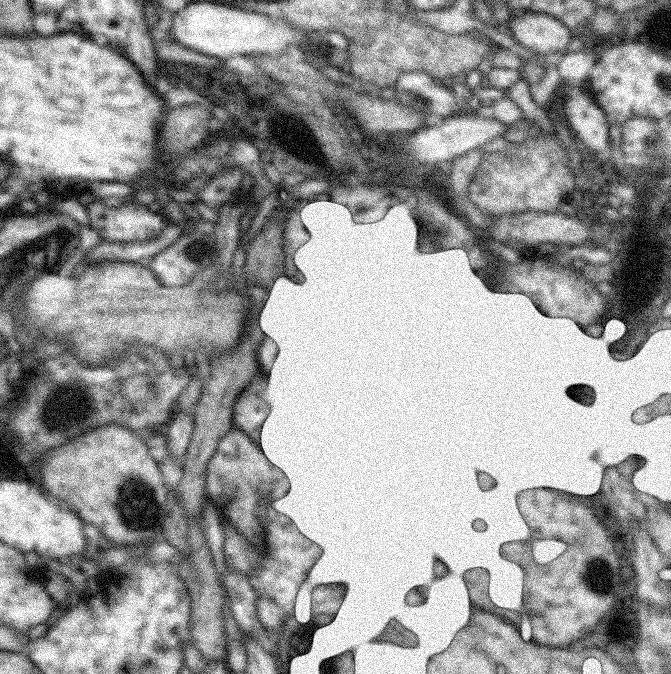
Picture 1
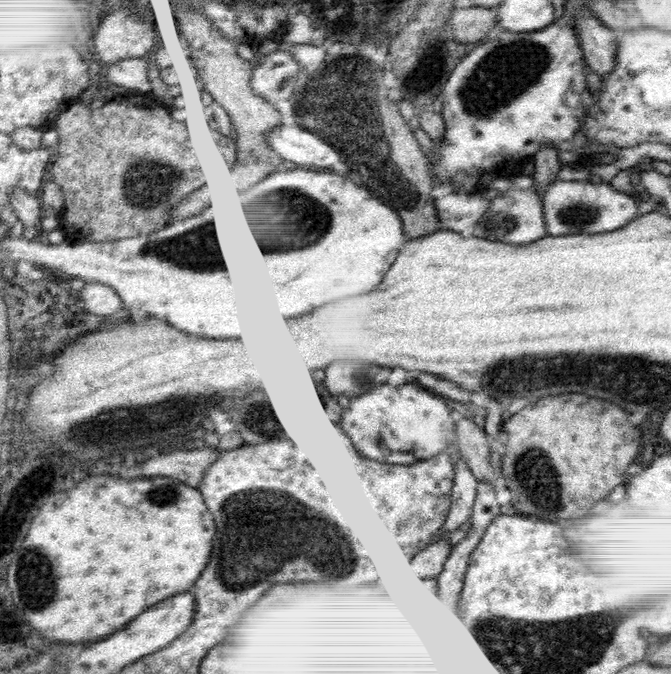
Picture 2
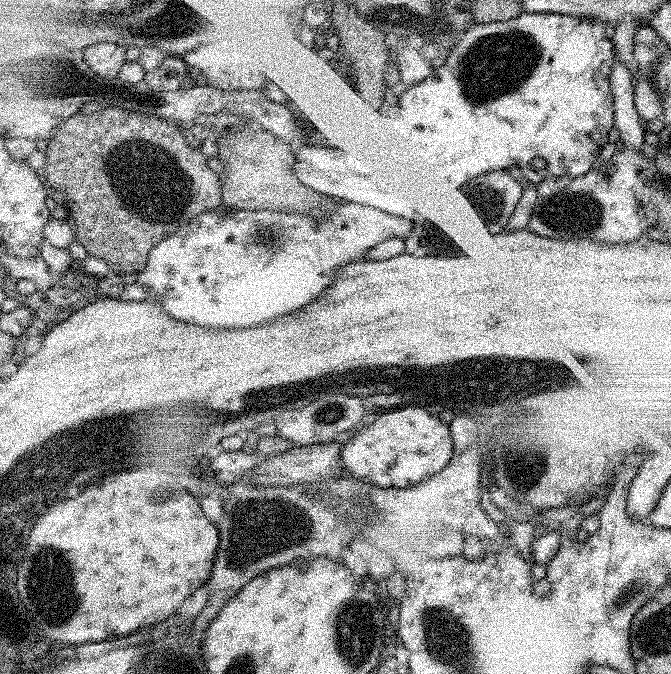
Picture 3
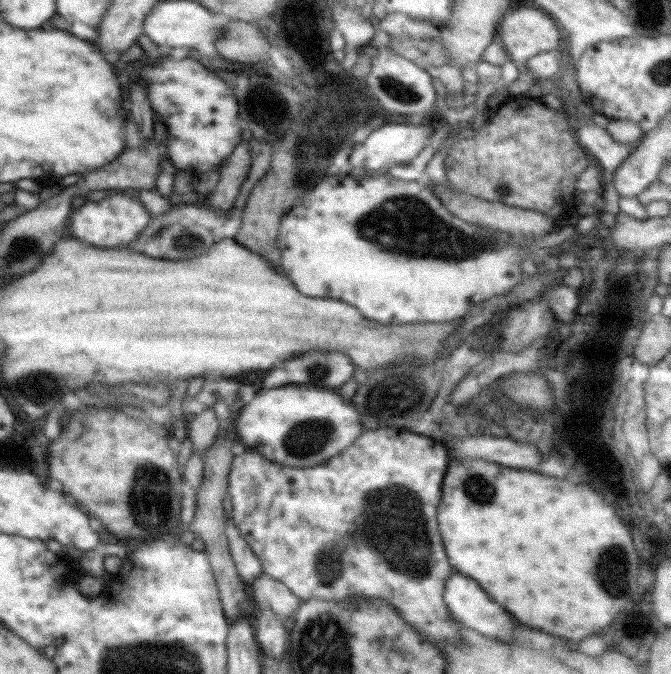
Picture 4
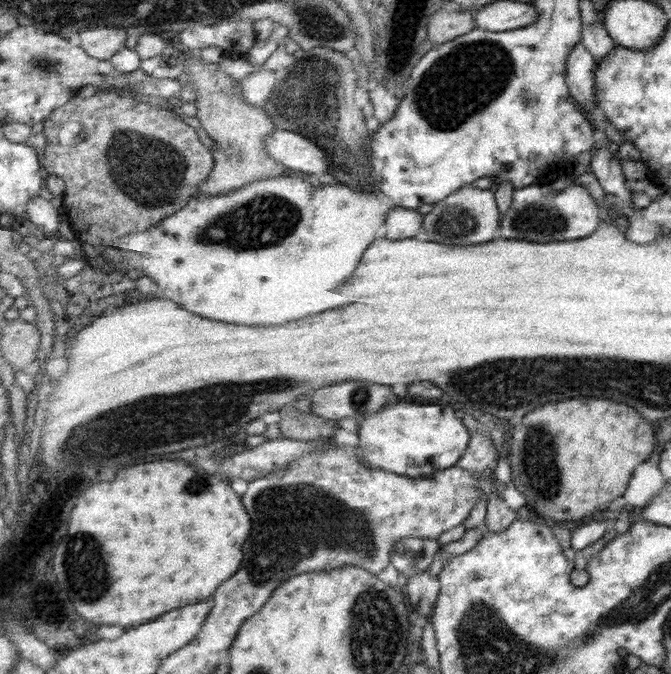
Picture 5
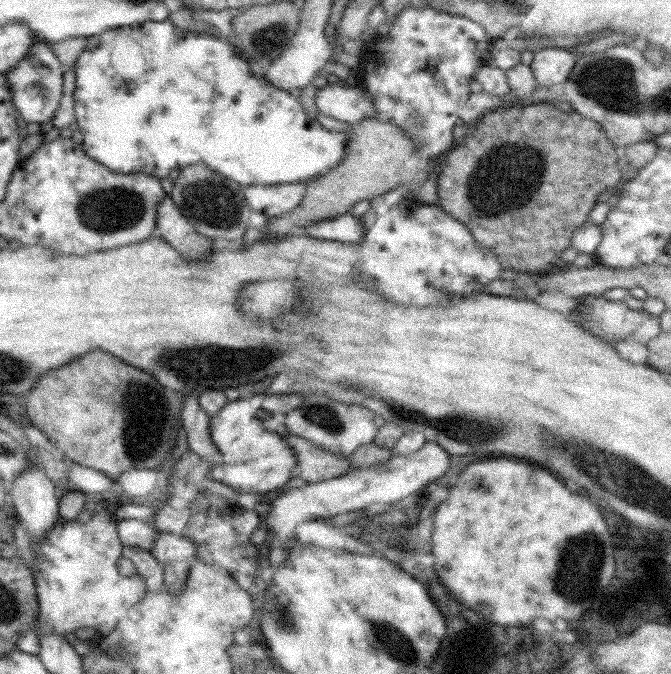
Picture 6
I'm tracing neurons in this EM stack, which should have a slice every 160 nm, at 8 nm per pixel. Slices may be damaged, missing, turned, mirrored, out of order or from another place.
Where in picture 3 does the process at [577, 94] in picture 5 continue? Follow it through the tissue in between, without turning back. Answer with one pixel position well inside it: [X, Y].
[627, 119]

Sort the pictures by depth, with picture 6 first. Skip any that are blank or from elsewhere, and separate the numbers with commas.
6, 3, 5, 2, 4, 1

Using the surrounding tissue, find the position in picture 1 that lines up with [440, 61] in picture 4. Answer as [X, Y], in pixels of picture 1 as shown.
[455, 64]

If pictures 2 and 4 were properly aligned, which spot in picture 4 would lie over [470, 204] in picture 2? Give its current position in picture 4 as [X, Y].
[218, 213]

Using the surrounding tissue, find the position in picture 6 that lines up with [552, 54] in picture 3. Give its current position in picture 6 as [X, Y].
[144, 62]

